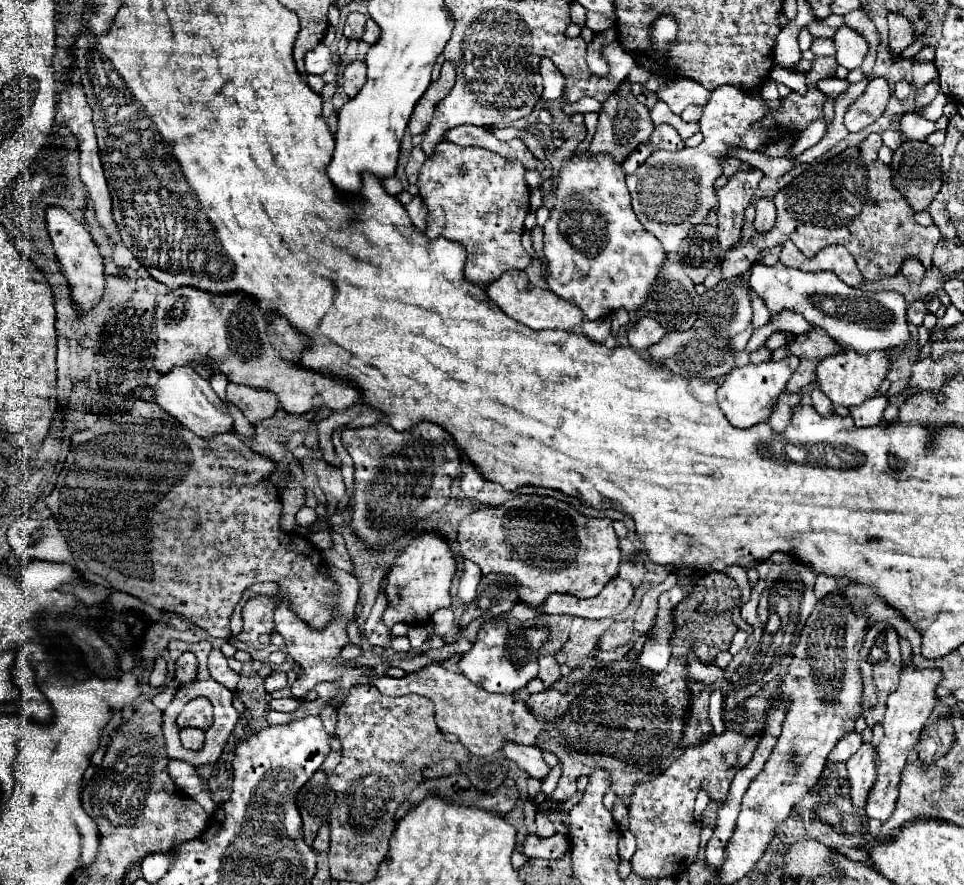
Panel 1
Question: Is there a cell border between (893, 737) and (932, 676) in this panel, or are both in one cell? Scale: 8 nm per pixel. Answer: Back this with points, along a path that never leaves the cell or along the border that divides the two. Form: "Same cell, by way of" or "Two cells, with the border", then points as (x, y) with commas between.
Same cell, by way of (917, 704)

